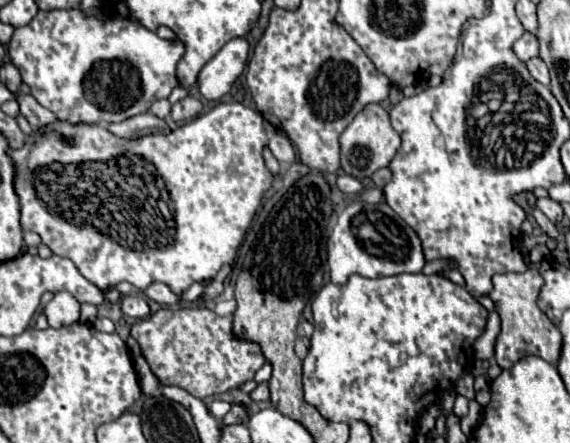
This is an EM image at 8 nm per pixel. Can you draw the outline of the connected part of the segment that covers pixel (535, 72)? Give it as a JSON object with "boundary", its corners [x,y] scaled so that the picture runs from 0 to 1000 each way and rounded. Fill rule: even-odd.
{"boundary":[[[947,131],[926,135],[926,140],[923,140],[923,153],[926,153],[926,163],[930,163],[930,172],[933,172],[937,181],[944,181],[944,185],[954,190],[954,194],[965,194],[965,167],[961,167],[961,153],[954,149],[954,140],[951,140]]]}

